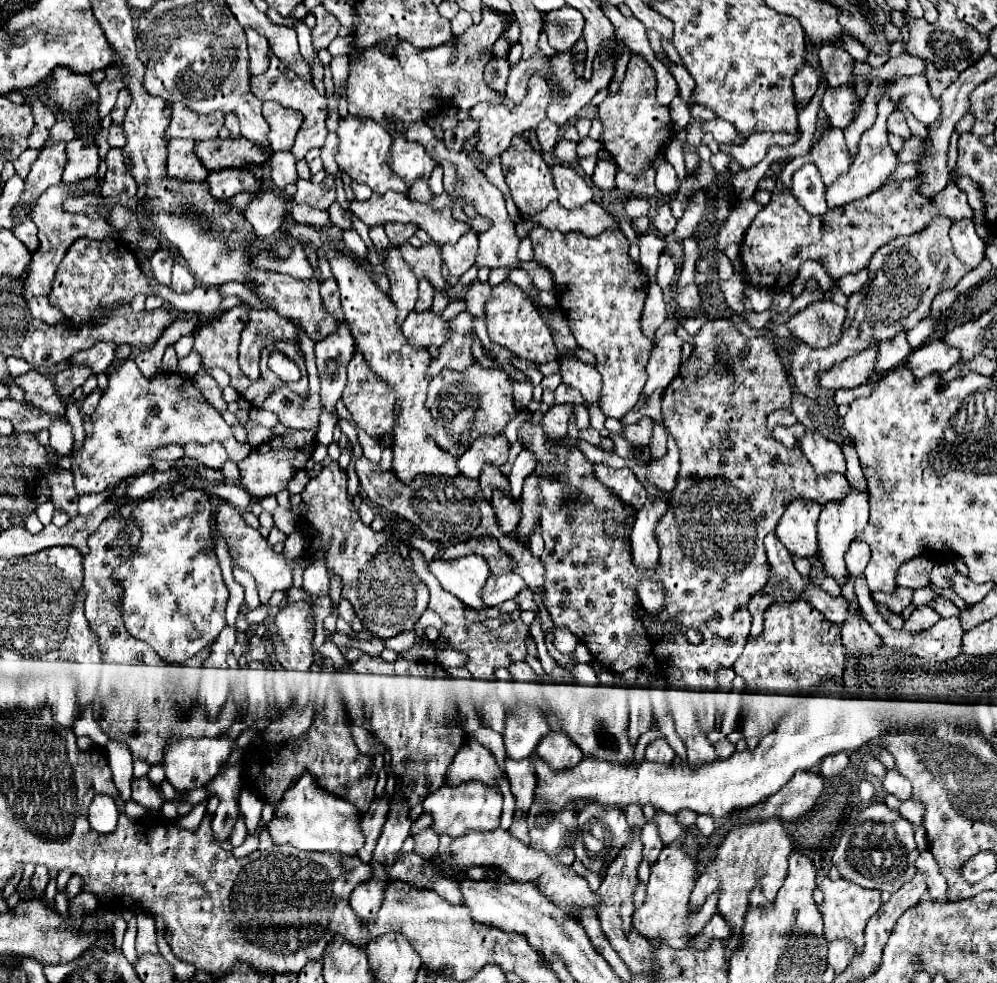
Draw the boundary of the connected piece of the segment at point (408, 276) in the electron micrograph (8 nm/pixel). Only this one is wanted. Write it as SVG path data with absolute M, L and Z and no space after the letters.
M390 247L388 257L382 261L386 267L386 275L390 279L390 293L388 297L398 309L398 325L402 327L404 319L416 305L418 297L418 279L414 277L412 269L402 259L400 251L396 247Z

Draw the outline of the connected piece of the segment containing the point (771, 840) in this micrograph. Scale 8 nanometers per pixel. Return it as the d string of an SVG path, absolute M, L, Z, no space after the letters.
M768 819L760 823L748 823L734 827L724 843L718 847L716 859L706 863L704 873L700 875L692 895L690 895L690 911L698 911L708 895L718 891L718 913L726 919L726 923L732 927L730 939L726 943L726 963L736 949L740 949L740 933L744 925L744 915L750 909L750 893L760 885L760 891L768 901L774 901L780 885L784 883L786 871L788 871L788 855L792 853L792 841L782 827L778 819Z

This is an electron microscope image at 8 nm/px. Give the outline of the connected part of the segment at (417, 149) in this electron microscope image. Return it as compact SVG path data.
M392 133L392 137L394 137L394 143L392 143L392 155L388 163L406 181L406 185L412 185L414 179L420 175L430 177L434 169L434 161L428 157L424 147L406 141L398 133Z

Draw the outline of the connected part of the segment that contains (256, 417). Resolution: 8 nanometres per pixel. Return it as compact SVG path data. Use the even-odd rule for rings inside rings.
M252 409L248 415L250 415L250 419L254 423L260 423L260 425L264 425L268 429L272 429L272 427L278 425L278 419L272 413L268 413L268 411L256 411L256 409Z

